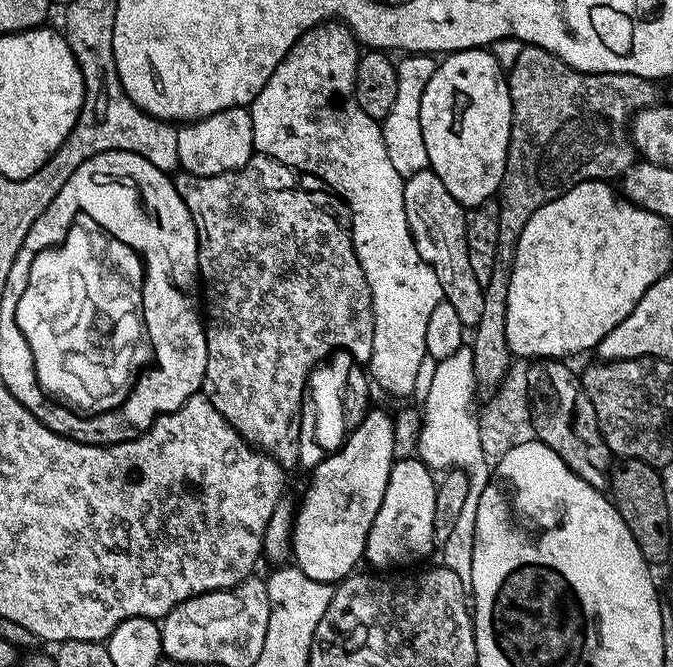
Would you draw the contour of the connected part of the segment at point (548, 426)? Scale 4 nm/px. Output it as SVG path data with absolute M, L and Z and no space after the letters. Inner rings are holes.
M545 360L533 363L529 367L529 390L531 392L531 410L536 439L550 446L566 466L578 478L590 482L590 486L604 490L612 479L614 457L602 438L598 426L598 414L594 402L584 392L581 377L567 368L560 360Z

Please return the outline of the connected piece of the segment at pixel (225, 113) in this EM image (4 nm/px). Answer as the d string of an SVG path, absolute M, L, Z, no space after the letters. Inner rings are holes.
M247 107L218 110L218 114L210 114L201 120L193 120L185 123L179 129L178 162L183 171L190 174L198 174L199 176L213 176L214 174L237 172L242 166L246 166L246 162L254 155L253 142L252 113Z

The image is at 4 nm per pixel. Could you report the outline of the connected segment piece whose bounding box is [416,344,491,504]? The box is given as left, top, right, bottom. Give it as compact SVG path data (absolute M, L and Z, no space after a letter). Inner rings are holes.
M469 345L459 347L449 358L437 361L433 381L430 382L429 393L422 402L424 414L416 442L417 459L423 461L434 472L444 472L450 469L464 471L468 476L468 488L476 488L476 502L482 498L482 493L489 484L491 471L484 460L484 451L480 444L480 432L474 396L478 389L478 381L474 374L473 352Z

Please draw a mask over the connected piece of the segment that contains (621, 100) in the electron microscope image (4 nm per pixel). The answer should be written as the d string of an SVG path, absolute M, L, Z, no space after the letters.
M525 46L522 54L518 54L518 62L514 62L512 68L507 69L508 89L510 90L510 102L512 103L512 125L510 126L510 142L508 143L508 153L506 154L506 170L504 177L500 183L498 199L500 201L500 246L501 253L515 253L516 243L522 234L522 230L526 226L526 222L530 222L530 218L534 218L534 210L538 210L542 206L546 206L546 202L550 202L554 198L558 198L562 194L566 194L566 190L570 190L574 186L578 186L578 182L586 182L587 180L606 180L609 182L623 177L624 173L637 163L638 153L636 147L632 144L630 135L630 121L636 113L642 111L643 108L655 105L657 85L653 81L635 76L634 74L618 74L617 72L579 72L574 70L566 62L562 62L554 54L550 54L541 48Z

